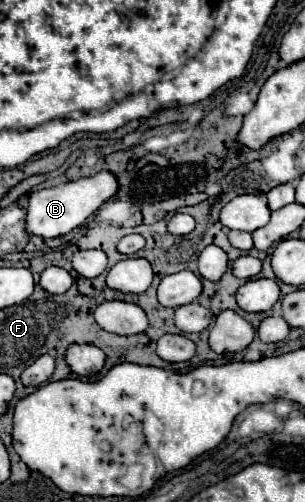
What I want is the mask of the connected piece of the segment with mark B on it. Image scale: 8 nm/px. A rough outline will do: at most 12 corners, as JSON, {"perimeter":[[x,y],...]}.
{"perimeter":[[110,170],[38,190],[26,230],[56,238],[116,192]]}

